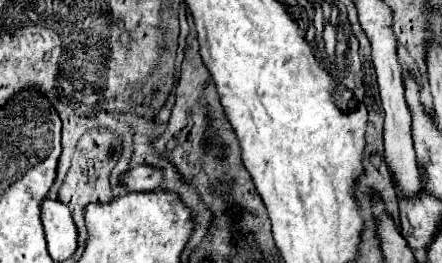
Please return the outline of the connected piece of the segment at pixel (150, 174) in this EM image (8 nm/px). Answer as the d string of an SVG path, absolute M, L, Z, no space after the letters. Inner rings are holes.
M136 166L120 176L120 188L128 192L148 192L160 186L162 186L162 172L150 166Z

